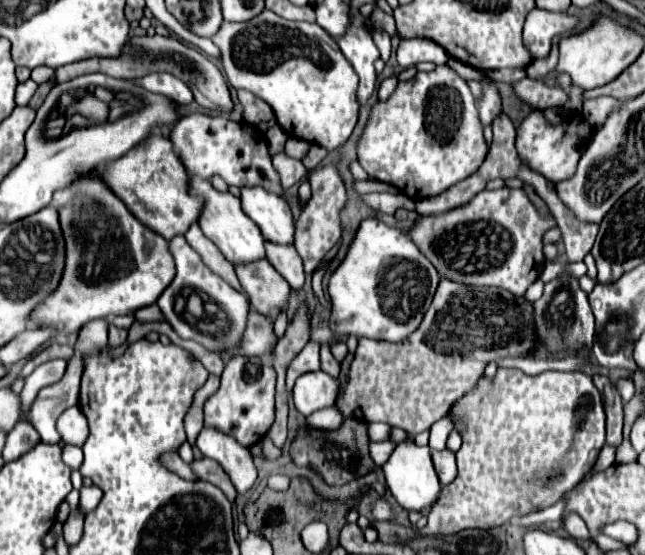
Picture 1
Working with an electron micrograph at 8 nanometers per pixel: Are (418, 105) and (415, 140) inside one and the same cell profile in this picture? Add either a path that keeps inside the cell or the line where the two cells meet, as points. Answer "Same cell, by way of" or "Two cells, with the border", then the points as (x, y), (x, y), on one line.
Same cell, by way of (414, 139)

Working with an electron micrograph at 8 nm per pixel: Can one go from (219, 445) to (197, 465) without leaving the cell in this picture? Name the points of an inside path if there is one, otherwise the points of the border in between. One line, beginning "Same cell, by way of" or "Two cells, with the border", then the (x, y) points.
Two cells, with the border (204, 457), (218, 461), (232, 480), (237, 494)

